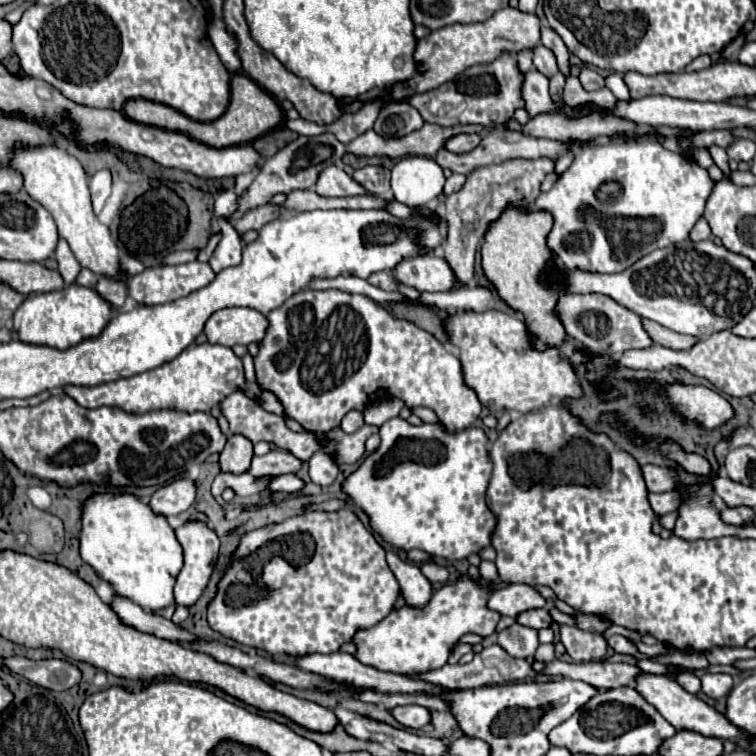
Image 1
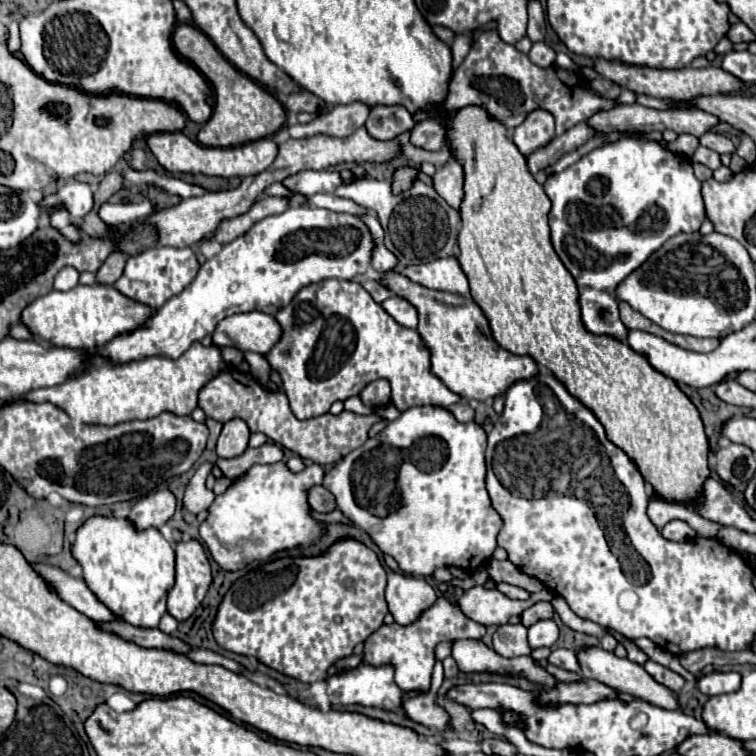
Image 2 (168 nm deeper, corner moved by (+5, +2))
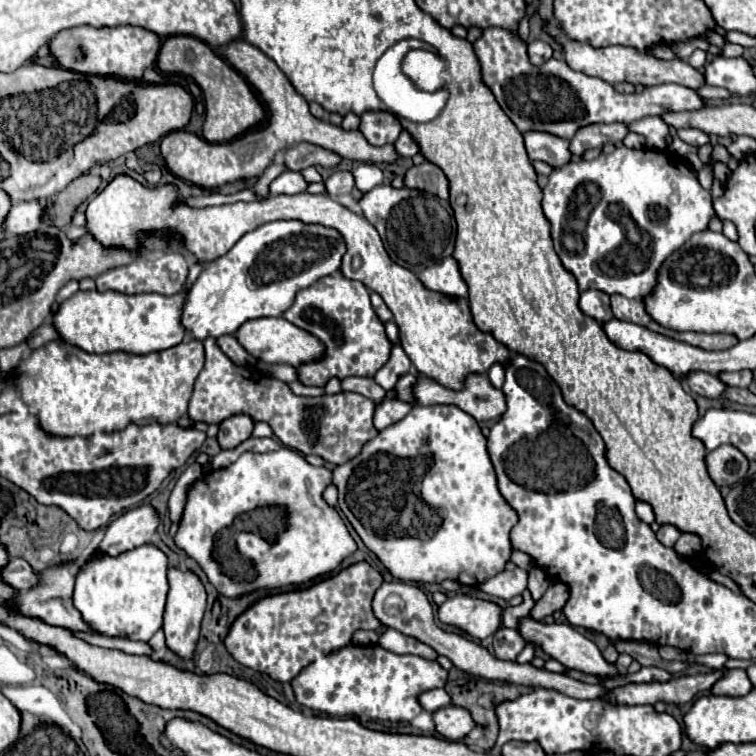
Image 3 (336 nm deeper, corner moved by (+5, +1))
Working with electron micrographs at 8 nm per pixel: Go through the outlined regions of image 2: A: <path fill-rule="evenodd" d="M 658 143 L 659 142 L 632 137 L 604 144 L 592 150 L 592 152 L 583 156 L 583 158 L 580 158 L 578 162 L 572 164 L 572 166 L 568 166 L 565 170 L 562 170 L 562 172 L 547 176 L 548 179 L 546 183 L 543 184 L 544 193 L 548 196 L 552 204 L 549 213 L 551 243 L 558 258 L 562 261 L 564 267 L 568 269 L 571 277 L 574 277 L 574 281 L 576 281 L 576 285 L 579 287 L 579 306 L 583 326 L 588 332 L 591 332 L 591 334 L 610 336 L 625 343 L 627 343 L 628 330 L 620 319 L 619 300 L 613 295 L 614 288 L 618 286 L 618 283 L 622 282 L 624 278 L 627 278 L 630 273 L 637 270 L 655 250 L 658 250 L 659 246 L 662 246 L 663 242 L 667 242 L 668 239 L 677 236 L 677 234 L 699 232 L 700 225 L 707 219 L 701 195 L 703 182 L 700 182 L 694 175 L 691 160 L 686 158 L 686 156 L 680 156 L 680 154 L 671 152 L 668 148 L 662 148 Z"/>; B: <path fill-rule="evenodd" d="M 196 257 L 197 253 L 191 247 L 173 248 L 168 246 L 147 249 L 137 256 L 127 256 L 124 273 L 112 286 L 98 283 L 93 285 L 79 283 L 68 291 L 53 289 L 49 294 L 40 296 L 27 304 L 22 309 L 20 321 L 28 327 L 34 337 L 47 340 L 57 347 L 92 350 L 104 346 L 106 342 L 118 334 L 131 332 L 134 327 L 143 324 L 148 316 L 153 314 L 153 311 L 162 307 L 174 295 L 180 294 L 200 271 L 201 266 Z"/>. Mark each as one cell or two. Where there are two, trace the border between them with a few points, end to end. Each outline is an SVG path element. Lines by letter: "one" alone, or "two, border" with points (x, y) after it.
A: two, border (579, 289), (587, 286), (612, 293)
B: two, border (113, 284), (120, 292), (131, 299), (147, 305), (153, 310)

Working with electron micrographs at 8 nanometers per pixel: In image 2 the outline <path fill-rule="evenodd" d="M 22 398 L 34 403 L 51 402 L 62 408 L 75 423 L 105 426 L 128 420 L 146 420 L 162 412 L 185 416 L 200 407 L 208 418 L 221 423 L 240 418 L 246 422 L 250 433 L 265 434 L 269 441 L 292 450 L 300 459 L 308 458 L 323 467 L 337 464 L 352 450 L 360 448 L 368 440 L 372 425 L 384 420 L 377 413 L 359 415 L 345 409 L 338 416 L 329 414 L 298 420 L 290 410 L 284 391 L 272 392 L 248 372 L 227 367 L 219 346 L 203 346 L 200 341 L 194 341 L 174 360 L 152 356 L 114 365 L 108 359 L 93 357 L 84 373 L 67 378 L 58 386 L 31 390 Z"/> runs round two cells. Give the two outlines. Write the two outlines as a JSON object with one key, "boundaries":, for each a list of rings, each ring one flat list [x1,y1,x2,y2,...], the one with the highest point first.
{"boundaries":[[[194,341,174,360,152,356,114,365,108,359,93,357,84,373,67,378,58,386,31,390,22,398,34,403,51,402,62,408,75,423,84,424,112,426,128,420,146,420,162,412,185,416,198,407,202,387,225,372,226,368,219,346,203,346,200,341]],[[227,367,210,380,200,390,198,407,202,408,208,418,225,423,240,418,246,422,250,433,265,434,274,444,292,450,300,459,308,458,314,464,325,467,338,461,360,448,368,440,368,431,373,424,384,420,382,415,359,415,344,409,338,416,323,415,302,421,294,417,290,410,288,398,284,391,272,392,264,383,257,381,248,372,239,371,237,367]]]}

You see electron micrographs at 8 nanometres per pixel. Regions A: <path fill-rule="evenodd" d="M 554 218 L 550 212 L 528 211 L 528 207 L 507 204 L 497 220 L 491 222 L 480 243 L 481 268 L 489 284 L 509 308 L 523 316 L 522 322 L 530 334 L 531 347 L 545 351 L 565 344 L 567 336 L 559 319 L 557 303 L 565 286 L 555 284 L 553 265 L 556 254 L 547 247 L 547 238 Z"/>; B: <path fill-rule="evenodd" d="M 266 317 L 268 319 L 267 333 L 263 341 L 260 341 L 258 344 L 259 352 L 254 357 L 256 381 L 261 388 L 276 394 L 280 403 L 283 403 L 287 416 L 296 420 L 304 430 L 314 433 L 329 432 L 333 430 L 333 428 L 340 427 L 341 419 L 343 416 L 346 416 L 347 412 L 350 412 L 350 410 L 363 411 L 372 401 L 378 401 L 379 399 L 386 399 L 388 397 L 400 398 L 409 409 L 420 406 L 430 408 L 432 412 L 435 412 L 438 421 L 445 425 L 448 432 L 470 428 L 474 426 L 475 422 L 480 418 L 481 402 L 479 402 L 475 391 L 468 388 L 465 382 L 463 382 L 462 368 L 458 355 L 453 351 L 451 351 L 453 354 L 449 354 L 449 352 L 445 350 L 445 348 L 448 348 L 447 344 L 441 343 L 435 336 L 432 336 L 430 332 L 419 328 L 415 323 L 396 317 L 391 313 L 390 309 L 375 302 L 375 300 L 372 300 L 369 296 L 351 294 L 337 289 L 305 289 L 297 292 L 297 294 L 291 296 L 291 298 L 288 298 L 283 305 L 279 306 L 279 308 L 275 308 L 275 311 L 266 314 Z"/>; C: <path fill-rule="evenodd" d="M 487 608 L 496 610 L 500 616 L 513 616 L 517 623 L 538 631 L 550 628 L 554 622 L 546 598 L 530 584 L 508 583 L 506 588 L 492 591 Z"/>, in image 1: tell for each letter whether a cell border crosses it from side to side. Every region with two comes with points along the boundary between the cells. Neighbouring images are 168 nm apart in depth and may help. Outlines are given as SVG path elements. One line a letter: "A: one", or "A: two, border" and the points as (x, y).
A: one
B: one
C: two, border (548, 608), (526, 609), (515, 617)

